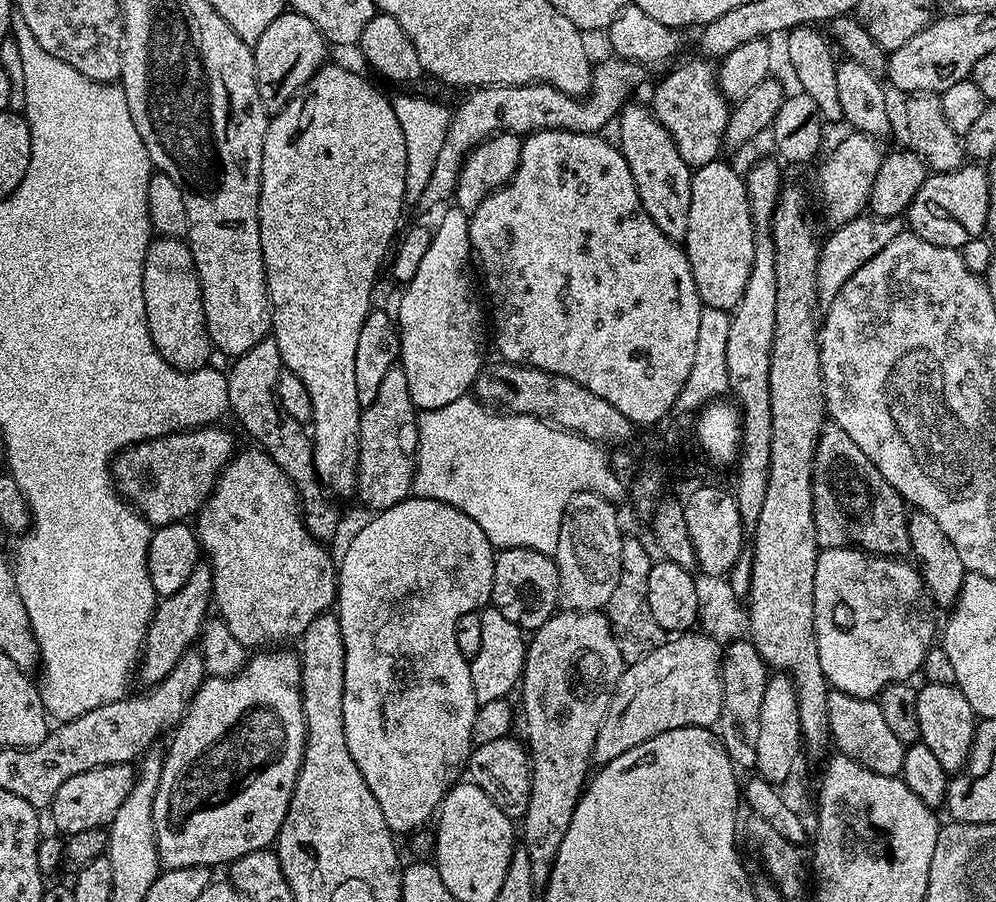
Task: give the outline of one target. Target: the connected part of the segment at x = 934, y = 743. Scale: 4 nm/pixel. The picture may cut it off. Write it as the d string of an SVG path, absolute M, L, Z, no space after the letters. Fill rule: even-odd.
M925 683L923 687L916 693L920 743L930 746L942 770L949 774L961 772L972 749L972 739L978 723L976 712L970 702L966 702L966 694L962 694L962 690L955 684Z

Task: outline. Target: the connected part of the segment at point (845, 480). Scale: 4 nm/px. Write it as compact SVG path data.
M828 422L820 429L820 441L816 447L816 467L812 473L812 517L816 520L816 543L821 549L859 548L876 556L904 558L911 553L908 533L909 509L890 482L882 478L878 466L858 450L854 438L836 424Z

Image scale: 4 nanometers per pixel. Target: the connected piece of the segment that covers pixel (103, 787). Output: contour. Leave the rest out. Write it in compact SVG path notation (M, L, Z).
M107 764L66 778L66 782L58 786L58 794L54 794L50 805L52 824L57 828L53 829L60 834L71 834L111 824L114 814L118 814L118 806L122 806L126 794L130 794L136 774L137 769L132 764Z

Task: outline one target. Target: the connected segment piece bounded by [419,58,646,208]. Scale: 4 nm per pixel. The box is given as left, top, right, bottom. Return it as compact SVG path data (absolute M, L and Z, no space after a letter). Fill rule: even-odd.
M611 58L597 63L592 70L592 90L581 98L571 96L549 84L498 84L476 86L452 112L452 121L446 133L446 142L435 159L430 178L419 189L420 200L426 207L443 205L456 195L460 167L472 149L500 132L527 134L557 128L567 132L599 133L608 123L619 117L621 108L629 103L632 91L644 80L645 65L631 58ZM443 200L448 200L444 201Z

